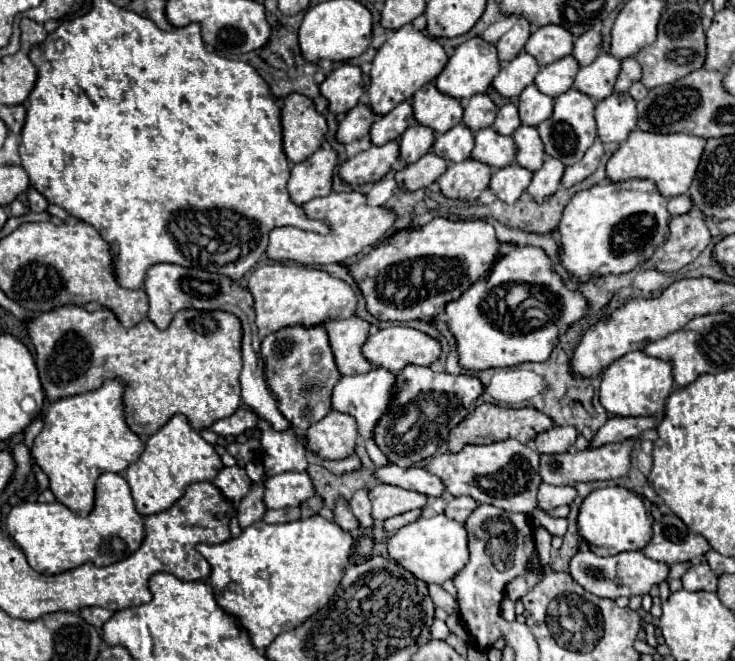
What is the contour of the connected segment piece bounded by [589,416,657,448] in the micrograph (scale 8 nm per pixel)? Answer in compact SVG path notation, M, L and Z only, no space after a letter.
M611 416L593 436L593 440L589 442L589 448L599 448L605 444L613 444L613 442L621 442L627 438L637 438L641 436L643 430L647 428L655 428L657 420L653 416L641 416L641 418L619 418L619 416Z

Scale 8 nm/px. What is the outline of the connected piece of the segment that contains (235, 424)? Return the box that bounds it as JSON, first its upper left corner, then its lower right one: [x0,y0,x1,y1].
[209,406,253,438]

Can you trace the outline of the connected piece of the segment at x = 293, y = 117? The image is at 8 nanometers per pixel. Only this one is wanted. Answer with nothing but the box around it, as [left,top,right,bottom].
[281,94,327,164]

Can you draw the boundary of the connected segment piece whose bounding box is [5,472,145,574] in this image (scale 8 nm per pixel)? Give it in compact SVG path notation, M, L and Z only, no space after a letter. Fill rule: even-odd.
M105 472L99 476L97 486L95 486L95 508L91 510L89 516L81 518L81 516L73 514L71 510L67 510L67 506L63 506L59 502L51 502L51 504L21 502L11 508L5 528L7 528L9 536L13 538L13 542L23 550L29 566L39 574L67 572L67 570L77 568L85 562L93 562L95 566L109 566L113 562L129 558L141 546L143 536L145 536L143 516L137 514L137 510L135 510L129 484L125 482L125 478L121 474L113 474L113 472Z

